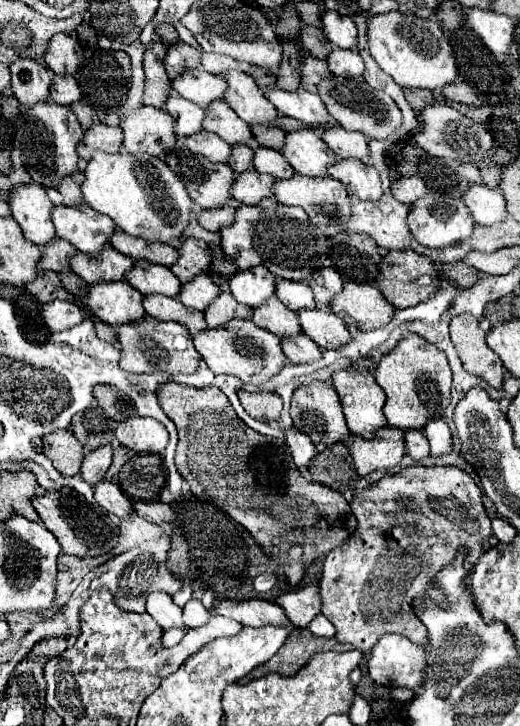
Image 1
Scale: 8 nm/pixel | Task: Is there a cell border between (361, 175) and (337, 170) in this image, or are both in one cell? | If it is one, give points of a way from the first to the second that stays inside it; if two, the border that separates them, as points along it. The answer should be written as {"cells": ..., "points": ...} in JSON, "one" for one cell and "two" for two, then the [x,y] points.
{"cells":"one","points":[[349,168]]}

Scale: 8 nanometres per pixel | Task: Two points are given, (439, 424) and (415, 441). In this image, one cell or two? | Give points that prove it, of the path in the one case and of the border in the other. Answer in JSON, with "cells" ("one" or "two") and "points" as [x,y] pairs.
{"cells":"two","points":[[422,430],[423,434],[428,438],[431,454]]}

